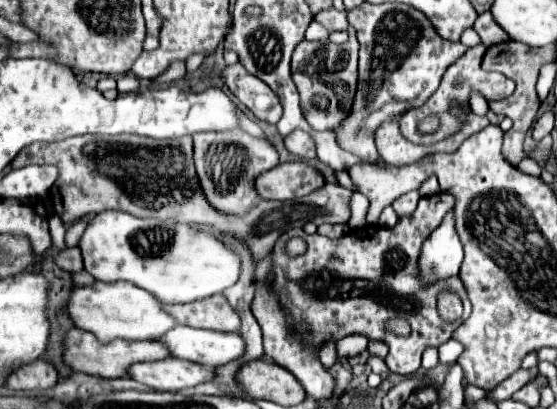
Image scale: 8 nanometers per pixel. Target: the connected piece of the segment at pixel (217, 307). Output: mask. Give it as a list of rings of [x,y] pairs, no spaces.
[[[224,295],[204,297],[184,305],[164,305],[178,325],[212,329],[212,331],[238,331],[240,319],[234,309],[228,305]]]

